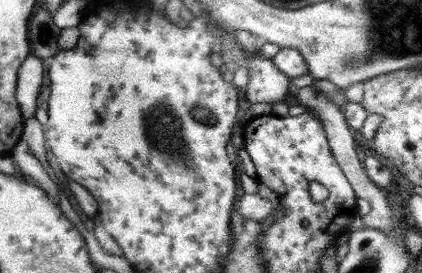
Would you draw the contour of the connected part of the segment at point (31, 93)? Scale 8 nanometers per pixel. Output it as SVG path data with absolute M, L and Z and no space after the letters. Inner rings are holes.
M34 54L29 55L20 66L16 98L18 98L19 109L24 119L34 118L36 98L45 80L45 72L46 62Z

